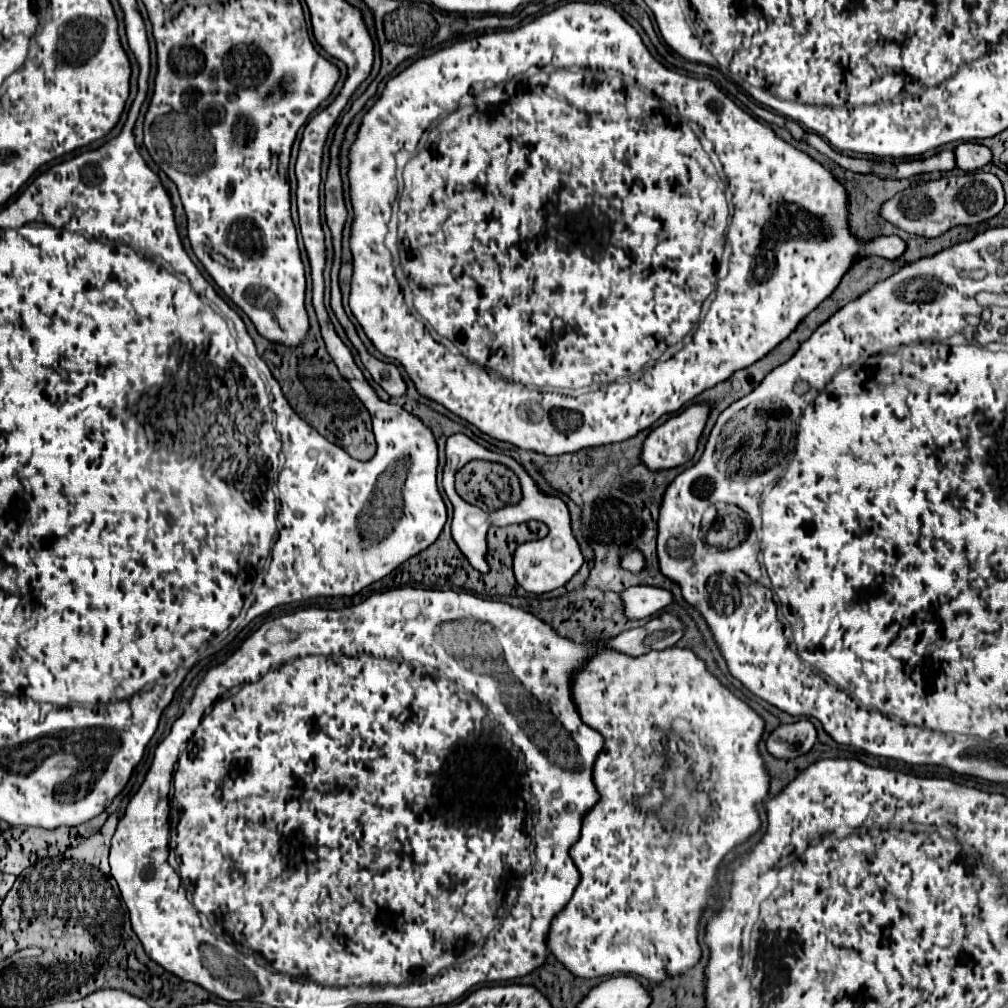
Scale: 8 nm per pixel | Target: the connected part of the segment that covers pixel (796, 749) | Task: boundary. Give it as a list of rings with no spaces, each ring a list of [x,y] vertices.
[[[810,720],[780,724],[770,732],[766,750],[778,760],[792,760],[806,754],[816,742],[816,728]]]

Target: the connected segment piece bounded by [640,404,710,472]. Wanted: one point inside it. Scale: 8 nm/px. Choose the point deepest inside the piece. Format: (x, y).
(672, 444)

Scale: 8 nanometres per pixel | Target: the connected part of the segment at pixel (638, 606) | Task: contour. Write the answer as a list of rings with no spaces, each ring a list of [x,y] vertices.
[[[632,586],[620,592],[620,600],[628,620],[644,620],[666,608],[672,602],[672,594],[654,586]]]

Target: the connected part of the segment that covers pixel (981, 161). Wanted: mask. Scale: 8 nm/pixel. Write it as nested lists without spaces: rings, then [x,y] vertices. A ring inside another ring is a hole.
[[[964,142],[954,150],[954,156],[956,156],[956,168],[964,172],[974,172],[990,162],[992,152],[986,146]]]

